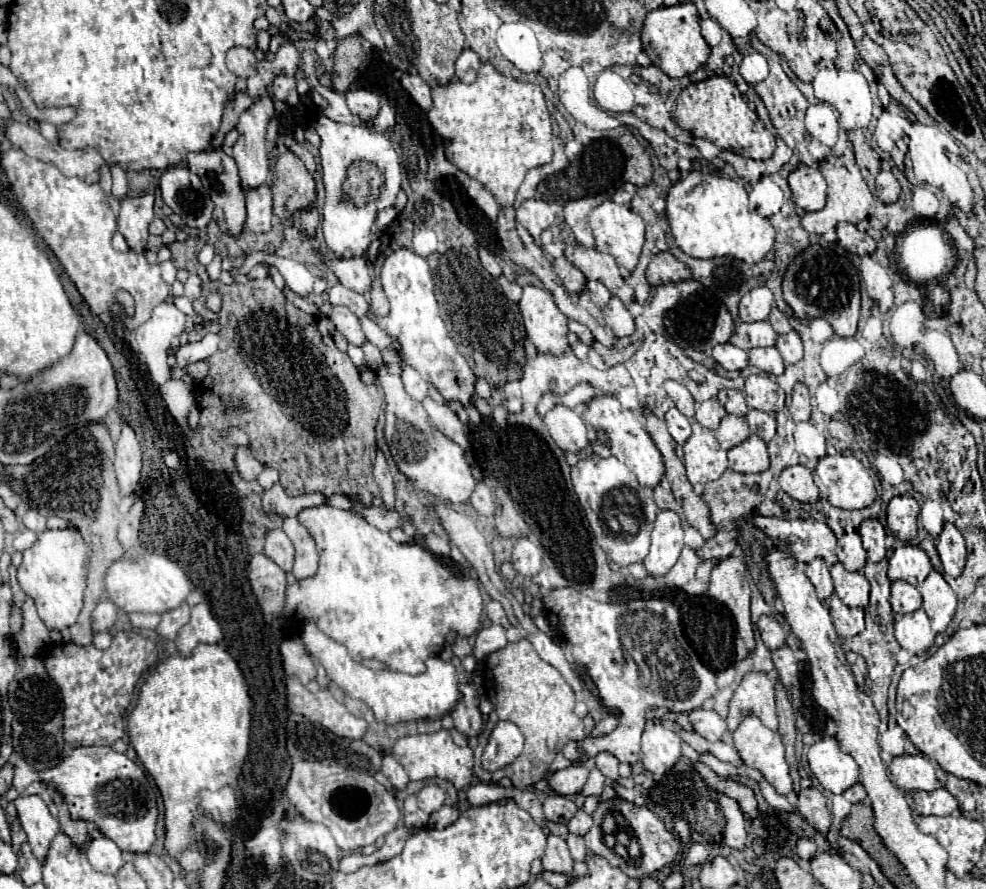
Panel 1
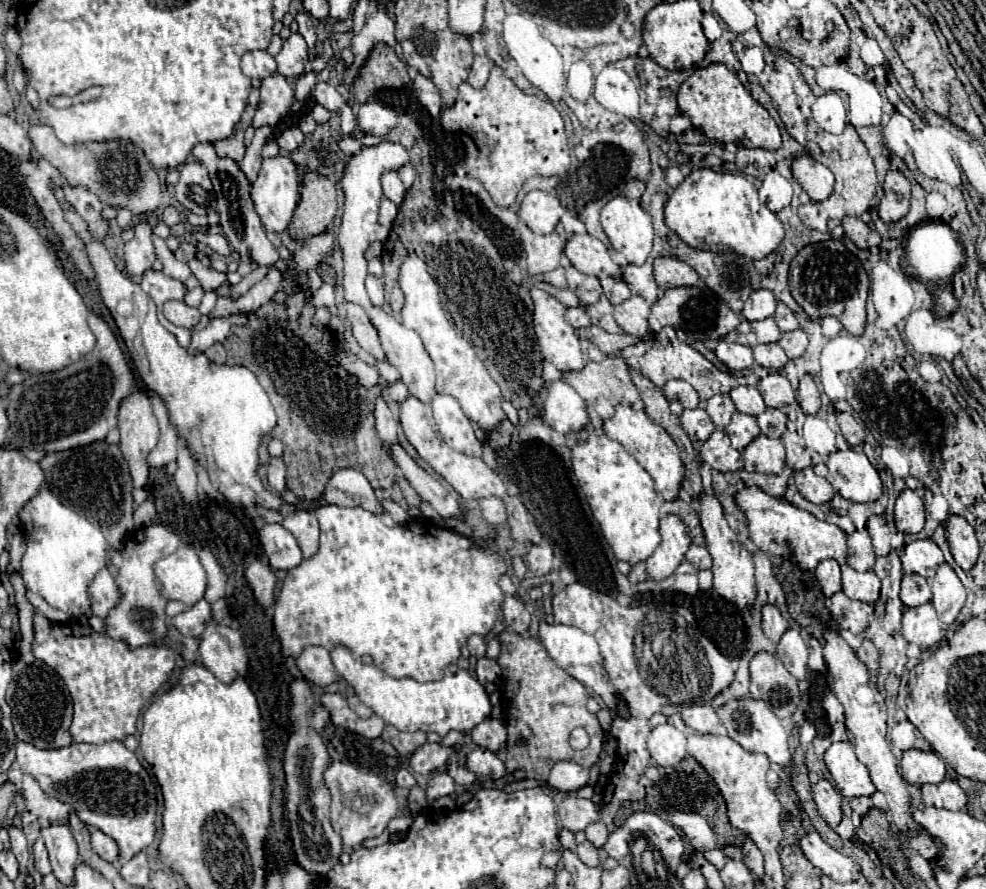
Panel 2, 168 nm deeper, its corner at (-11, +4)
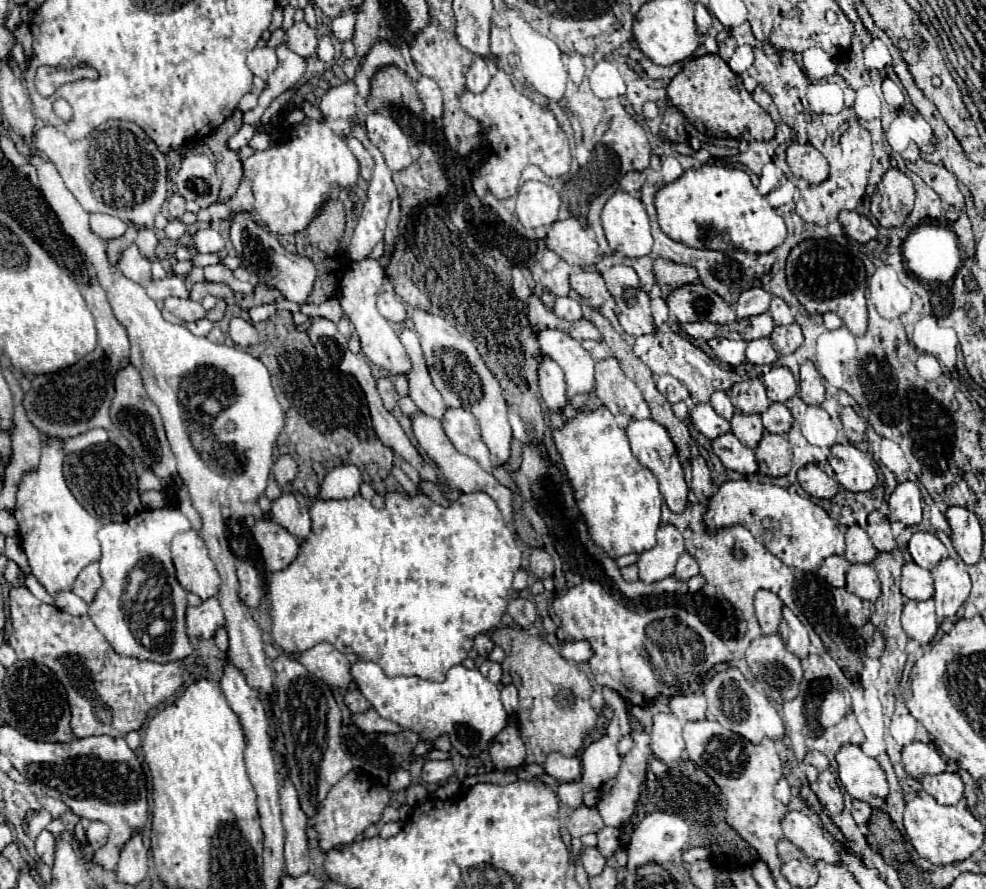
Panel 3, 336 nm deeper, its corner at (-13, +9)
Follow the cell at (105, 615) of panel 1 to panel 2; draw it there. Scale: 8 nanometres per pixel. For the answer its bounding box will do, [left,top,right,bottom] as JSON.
[92,569,120,617]

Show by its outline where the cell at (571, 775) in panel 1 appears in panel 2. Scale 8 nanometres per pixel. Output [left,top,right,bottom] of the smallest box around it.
[548,761,590,791]

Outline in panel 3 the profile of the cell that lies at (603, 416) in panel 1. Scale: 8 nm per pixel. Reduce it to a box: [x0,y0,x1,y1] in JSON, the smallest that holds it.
[626,420,688,514]

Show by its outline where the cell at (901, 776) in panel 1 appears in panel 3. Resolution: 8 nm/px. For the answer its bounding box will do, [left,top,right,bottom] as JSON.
[902,742,946,778]

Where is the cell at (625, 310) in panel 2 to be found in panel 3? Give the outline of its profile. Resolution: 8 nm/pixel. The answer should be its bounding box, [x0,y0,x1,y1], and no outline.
[616,288,654,336]

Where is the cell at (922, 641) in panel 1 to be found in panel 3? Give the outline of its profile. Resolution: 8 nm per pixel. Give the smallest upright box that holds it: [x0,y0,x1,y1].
[902,600,938,646]

